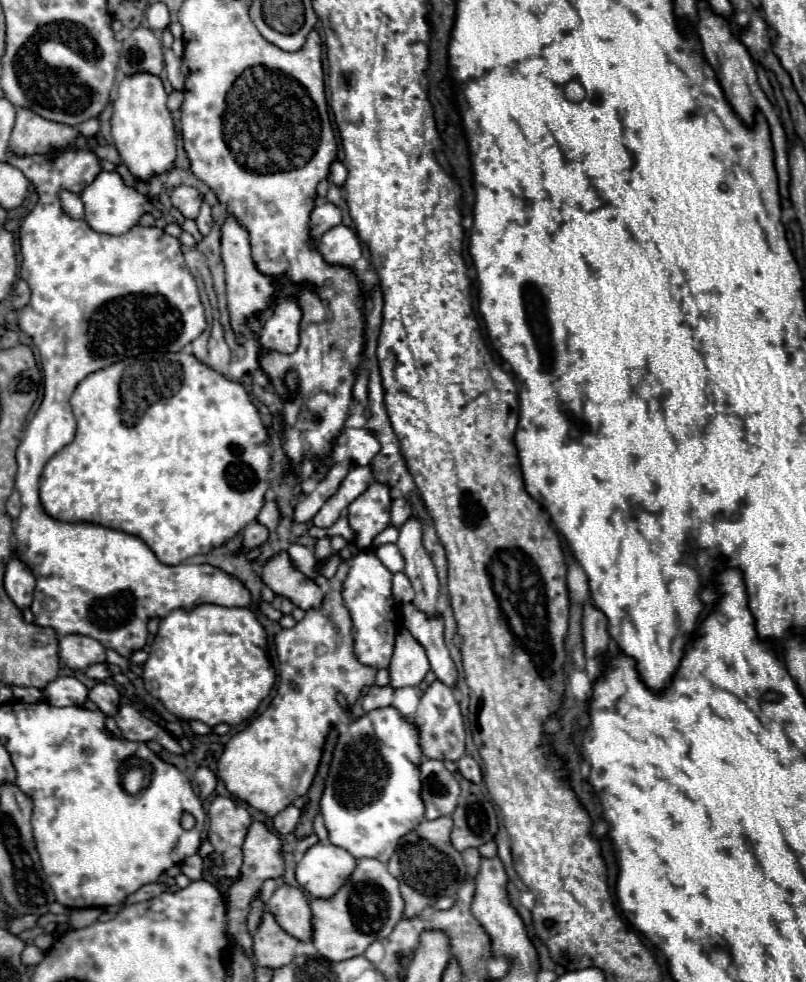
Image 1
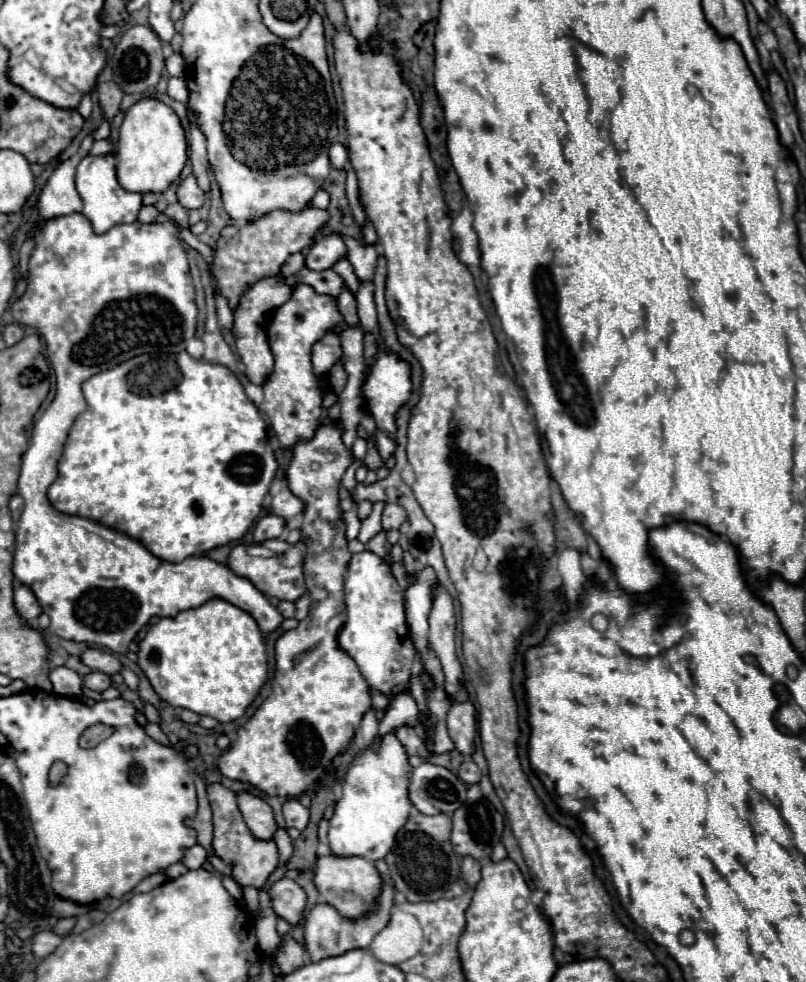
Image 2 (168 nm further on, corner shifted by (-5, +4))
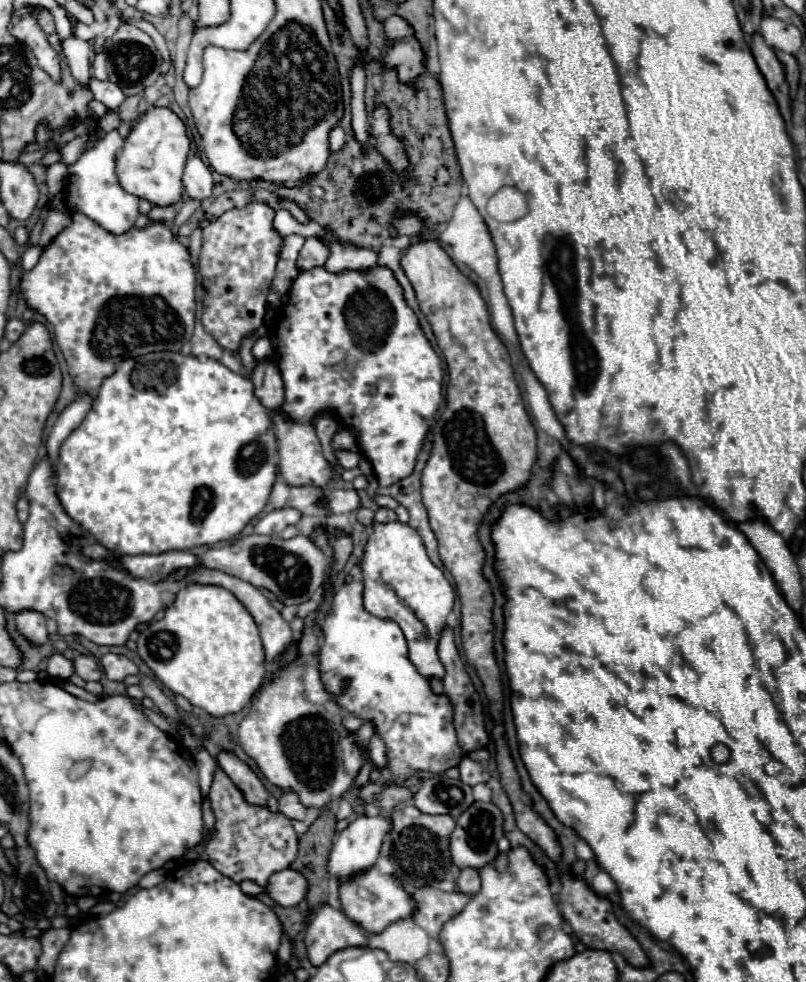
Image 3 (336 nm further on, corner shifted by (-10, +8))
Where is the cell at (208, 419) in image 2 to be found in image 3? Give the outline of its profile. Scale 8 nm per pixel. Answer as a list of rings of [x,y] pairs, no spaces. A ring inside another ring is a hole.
[[[154,352],[154,354],[142,356],[142,382],[146,386],[142,388],[140,380],[134,380],[134,374],[132,374],[138,360],[140,358],[130,358],[122,362],[116,368],[116,372],[102,382],[102,388],[96,394],[96,402],[92,410],[86,414],[84,422],[64,440],[60,448],[58,466],[56,466],[56,496],[62,508],[88,536],[92,536],[98,544],[102,544],[104,548],[120,556],[190,550],[194,546],[212,546],[222,540],[232,540],[244,530],[244,526],[254,516],[258,516],[264,510],[276,480],[276,436],[266,408],[254,396],[252,380],[224,368],[220,362],[212,358],[202,362],[196,356],[184,356],[180,352]]]

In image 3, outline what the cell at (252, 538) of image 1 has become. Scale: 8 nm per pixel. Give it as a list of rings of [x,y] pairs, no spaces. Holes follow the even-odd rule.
[[[288,506],[274,510],[274,512],[270,512],[258,520],[258,524],[254,526],[254,532],[264,534],[264,536],[278,536],[286,526],[298,524],[300,516],[302,514],[296,508],[288,508]]]

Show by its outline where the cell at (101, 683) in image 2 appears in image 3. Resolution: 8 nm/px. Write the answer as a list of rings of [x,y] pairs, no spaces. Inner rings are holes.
[[[78,656],[74,662],[74,672],[82,678],[82,680],[100,680],[102,676],[102,670],[100,670],[100,664],[94,656]]]

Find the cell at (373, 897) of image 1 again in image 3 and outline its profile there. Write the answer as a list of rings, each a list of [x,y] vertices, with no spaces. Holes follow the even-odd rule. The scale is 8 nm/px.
[[[322,904],[306,928],[304,944],[312,966],[322,966],[330,954],[342,948],[366,946],[366,934],[344,912]]]

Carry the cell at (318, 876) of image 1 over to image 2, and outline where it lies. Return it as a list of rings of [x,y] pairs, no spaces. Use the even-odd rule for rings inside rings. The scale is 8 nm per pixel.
[[[317,856],[315,862],[315,888],[323,896],[327,904],[337,908],[345,918],[357,918],[369,908],[373,908],[373,898],[379,894],[381,888],[381,876],[371,860],[365,860],[363,856]]]

